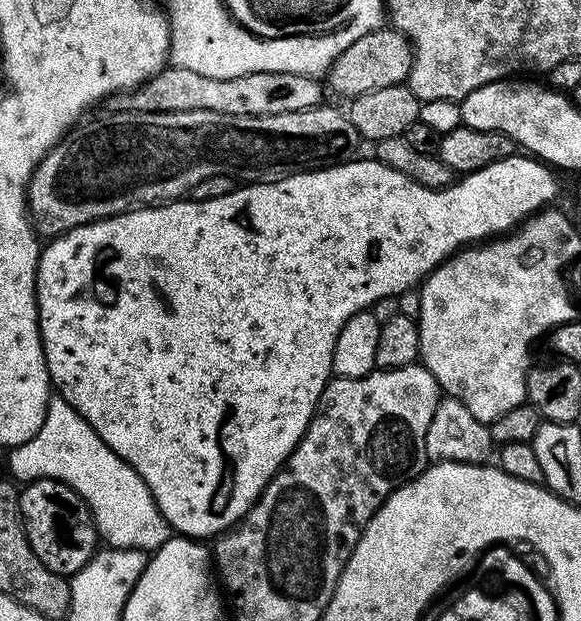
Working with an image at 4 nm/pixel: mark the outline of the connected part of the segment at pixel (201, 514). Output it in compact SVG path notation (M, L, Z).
M516 155L501 159L497 163L489 163L489 167L481 167L481 171L473 171L472 173L460 176L458 180L446 185L444 189L430 189L413 179L409 179L405 175L401 175L401 171L393 171L393 167L385 167L380 161L374 159L368 159L368 161L356 159L347 161L343 165L334 165L328 169L314 169L308 173L289 175L289 179L281 179L273 183L261 183L260 185L243 183L229 195L221 195L221 199L205 199L204 201L176 199L162 205L149 205L146 209L130 209L128 213L122 213L116 217L106 217L100 221L94 221L88 225L71 229L59 237L50 238L42 246L39 255L39 266L35 272L35 302L39 308L39 334L43 340L43 354L45 355L45 363L51 376L54 392L62 397L63 400L68 401L85 419L85 423L89 423L89 427L93 427L93 431L97 431L100 439L122 461L129 463L129 467L133 467L133 471L137 471L137 475L141 475L141 479L145 479L145 487L149 487L149 491L153 495L153 499L157 503L161 515L167 520L167 524L171 526L176 534L192 539L214 539L219 534L227 532L234 525L238 525L240 519L255 505L255 500L263 494L263 488L282 469L283 464L287 461L287 456L295 450L297 443L305 435L305 431L311 422L311 416L315 414L315 408L319 406L321 391L327 386L327 382L333 376L333 370L331 368L331 364L333 363L333 347L337 343L337 335L341 335L341 327L345 327L345 323L349 319L353 319L355 313L370 310L372 305L377 303L379 299L383 299L386 296L398 297L399 294L404 293L407 289L416 288L422 282L423 278L428 277L441 262L458 253L460 249L476 243L482 243L494 238L496 235L506 235L516 225L526 221L531 214L550 206L554 202L551 200L554 199L555 192L559 189L554 175L556 176L544 162L536 159L534 156Z

